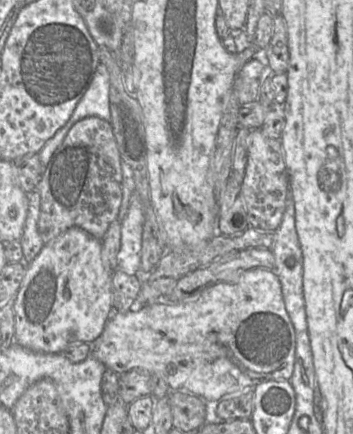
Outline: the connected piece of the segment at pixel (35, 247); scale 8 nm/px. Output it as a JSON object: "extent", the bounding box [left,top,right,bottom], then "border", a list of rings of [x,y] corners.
{"extent":[19,189,44,265],"border":[[[37,189],[26,194],[28,194],[29,206],[23,233],[19,241],[23,251],[23,262],[28,265],[40,253],[44,242],[38,232],[40,194]]]}

